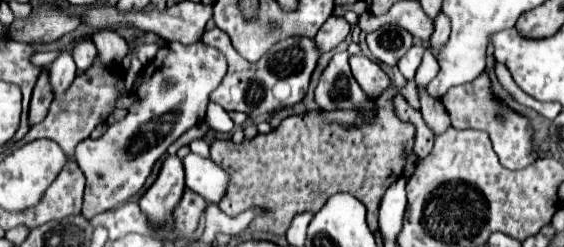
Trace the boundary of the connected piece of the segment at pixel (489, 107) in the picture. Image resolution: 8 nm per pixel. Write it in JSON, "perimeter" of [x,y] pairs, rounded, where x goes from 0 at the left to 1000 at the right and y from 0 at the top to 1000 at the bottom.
{"perimeter":[[[853,300],[849,316],[842,316],[832,340],[821,348],[807,348],[800,356],[785,397],[782,397],[785,429],[793,437],[796,470],[800,470],[800,510],[803,518],[839,518],[839,526],[860,526],[874,575],[874,607],[881,615],[888,664],[902,688],[924,688],[927,672],[938,672],[941,656],[949,656],[952,615],[941,583],[941,543],[945,518],[938,502],[938,486],[931,470],[920,470],[892,429],[885,429],[878,413],[878,397],[871,389],[867,364],[867,316],[863,300]]]}

